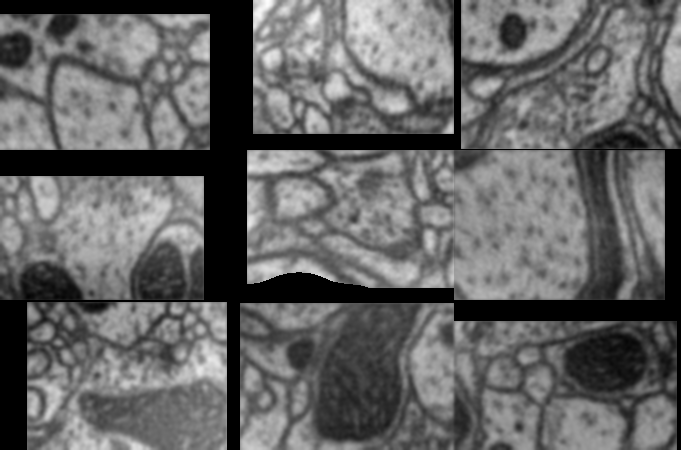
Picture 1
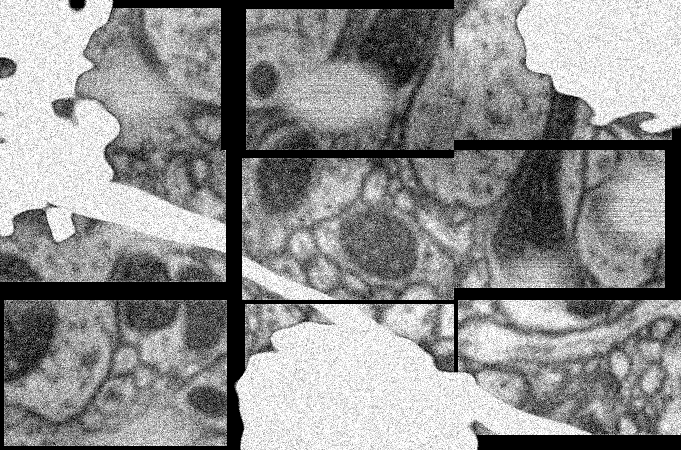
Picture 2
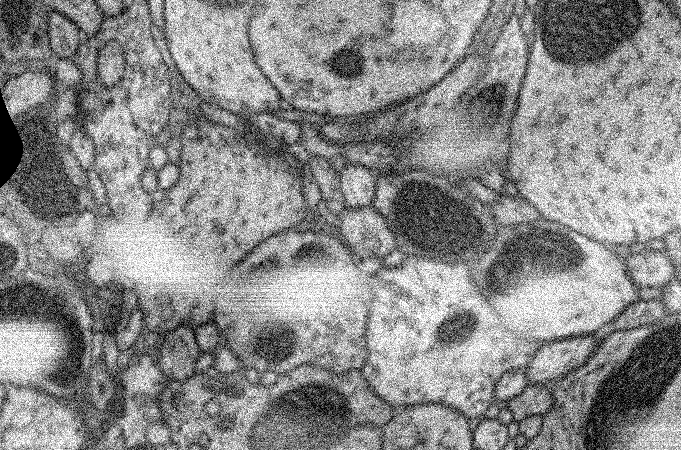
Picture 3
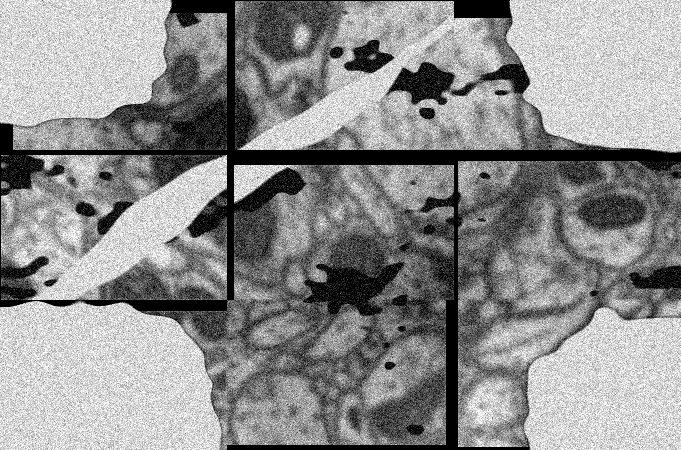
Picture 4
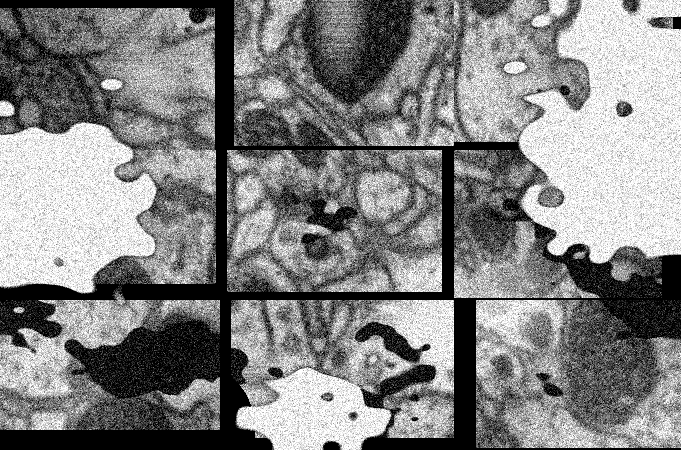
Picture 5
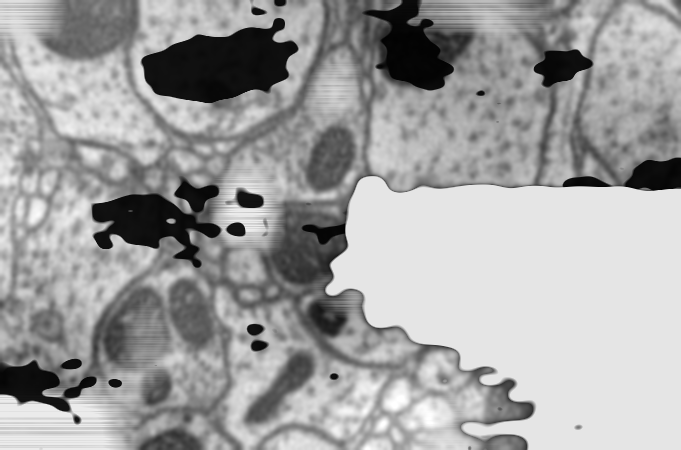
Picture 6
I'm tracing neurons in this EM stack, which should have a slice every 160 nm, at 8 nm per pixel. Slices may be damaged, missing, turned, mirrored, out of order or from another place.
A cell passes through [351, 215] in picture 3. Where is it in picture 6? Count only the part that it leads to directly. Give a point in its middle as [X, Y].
[244, 267]

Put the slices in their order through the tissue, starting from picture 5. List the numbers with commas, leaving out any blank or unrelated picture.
5, 4, 2, 1, 6, 3

